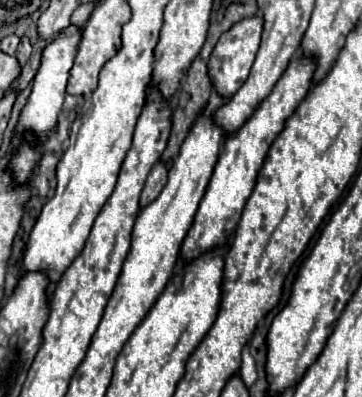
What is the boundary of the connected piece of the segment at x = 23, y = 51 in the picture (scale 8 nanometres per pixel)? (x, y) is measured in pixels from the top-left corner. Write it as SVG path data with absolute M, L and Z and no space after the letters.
M22 36L22 42L18 44L18 52L16 52L16 56L18 56L20 64L26 64L26 62L28 62L28 58L32 56L32 42L30 42L30 38Z

